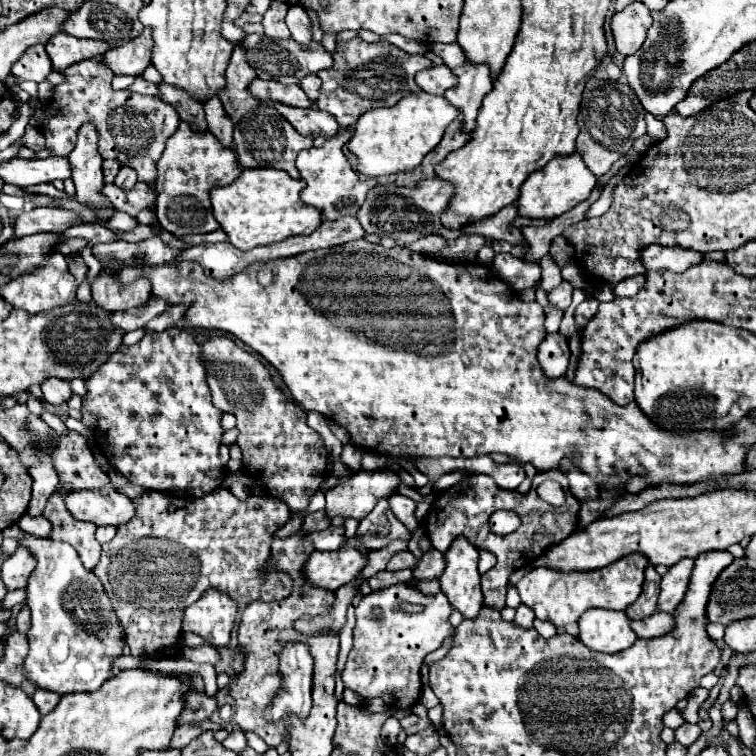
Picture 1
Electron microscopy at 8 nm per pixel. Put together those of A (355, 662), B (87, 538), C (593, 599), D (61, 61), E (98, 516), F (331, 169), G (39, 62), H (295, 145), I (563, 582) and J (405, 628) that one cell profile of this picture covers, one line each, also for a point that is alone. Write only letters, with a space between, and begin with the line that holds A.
A J
B
C I
D
E
F
G
H

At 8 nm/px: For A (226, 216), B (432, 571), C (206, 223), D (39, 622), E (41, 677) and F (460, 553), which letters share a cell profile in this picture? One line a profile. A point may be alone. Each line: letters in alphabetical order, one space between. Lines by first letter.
A
B
C
D E
F

